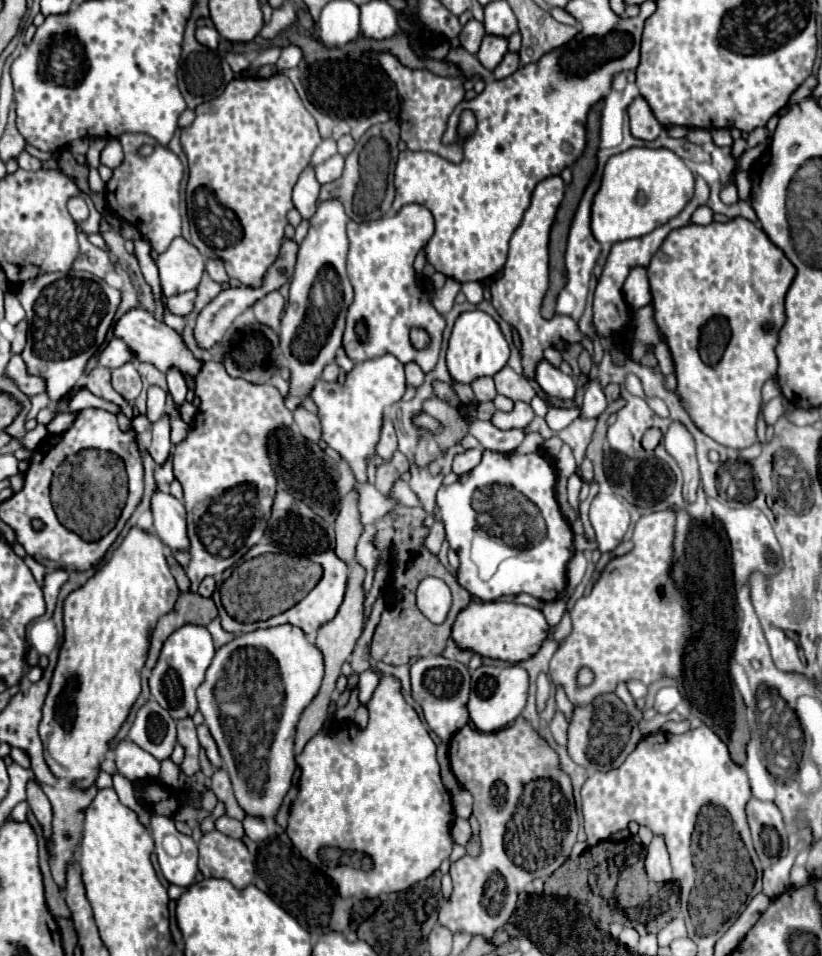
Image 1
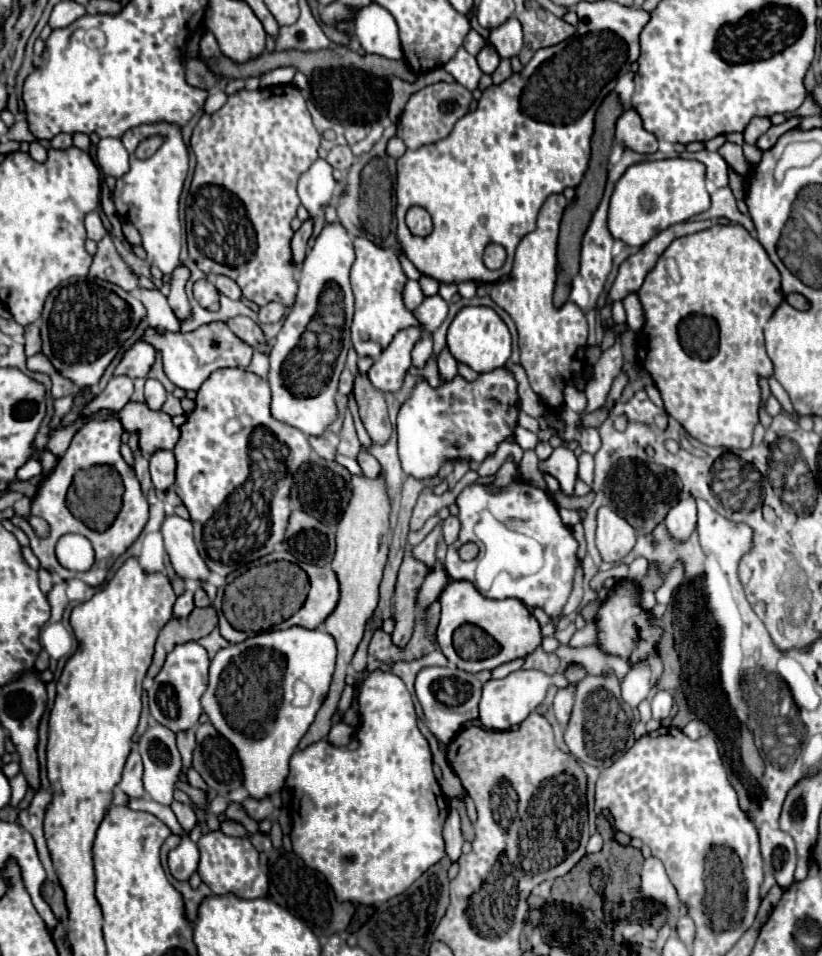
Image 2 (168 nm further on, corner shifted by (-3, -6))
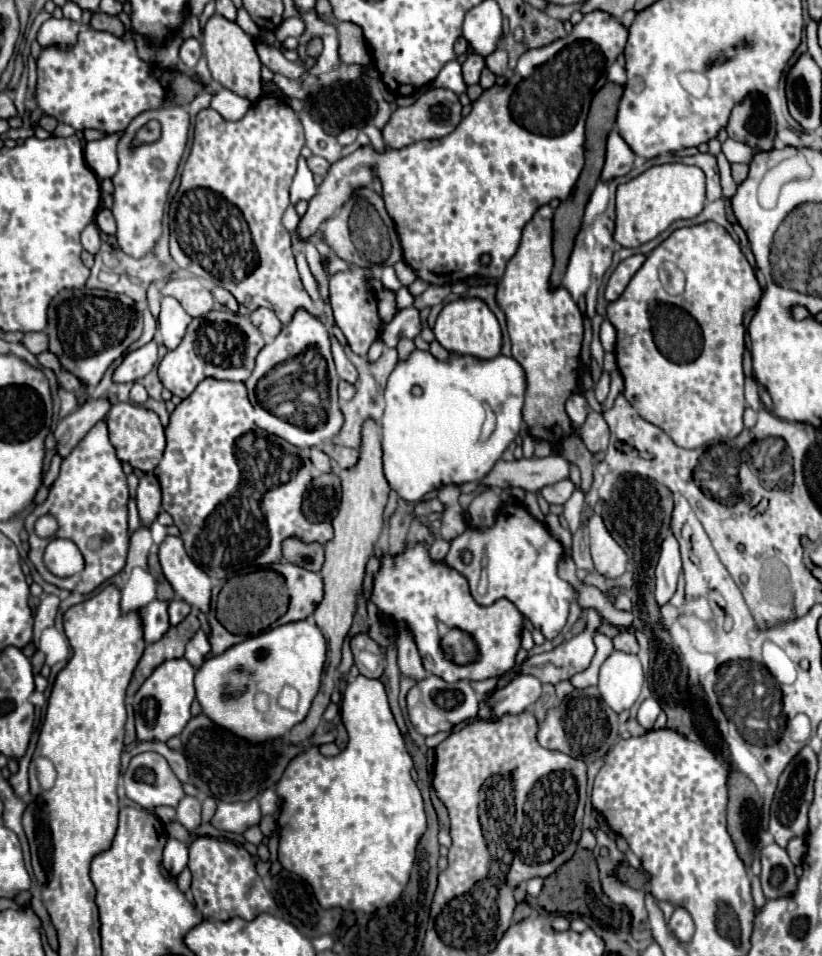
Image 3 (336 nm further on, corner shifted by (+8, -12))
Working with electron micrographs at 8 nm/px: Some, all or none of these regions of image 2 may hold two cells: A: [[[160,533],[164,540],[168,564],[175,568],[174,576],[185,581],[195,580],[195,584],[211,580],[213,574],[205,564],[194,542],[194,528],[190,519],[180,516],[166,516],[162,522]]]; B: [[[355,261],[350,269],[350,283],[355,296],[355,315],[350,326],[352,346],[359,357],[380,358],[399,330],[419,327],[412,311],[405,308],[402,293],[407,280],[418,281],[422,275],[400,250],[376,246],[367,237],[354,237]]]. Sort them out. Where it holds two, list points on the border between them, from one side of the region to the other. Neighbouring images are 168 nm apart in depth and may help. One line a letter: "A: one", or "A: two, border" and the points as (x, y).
A: one
B: two, border (398, 250), (396, 254), (398, 262), (402, 272), (408, 279)

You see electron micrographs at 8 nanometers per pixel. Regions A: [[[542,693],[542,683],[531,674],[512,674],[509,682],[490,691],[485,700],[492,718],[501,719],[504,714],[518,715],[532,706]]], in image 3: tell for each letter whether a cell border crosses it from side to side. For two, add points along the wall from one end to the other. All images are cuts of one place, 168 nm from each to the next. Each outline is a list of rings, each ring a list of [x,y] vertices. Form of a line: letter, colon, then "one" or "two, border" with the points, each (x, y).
A: one

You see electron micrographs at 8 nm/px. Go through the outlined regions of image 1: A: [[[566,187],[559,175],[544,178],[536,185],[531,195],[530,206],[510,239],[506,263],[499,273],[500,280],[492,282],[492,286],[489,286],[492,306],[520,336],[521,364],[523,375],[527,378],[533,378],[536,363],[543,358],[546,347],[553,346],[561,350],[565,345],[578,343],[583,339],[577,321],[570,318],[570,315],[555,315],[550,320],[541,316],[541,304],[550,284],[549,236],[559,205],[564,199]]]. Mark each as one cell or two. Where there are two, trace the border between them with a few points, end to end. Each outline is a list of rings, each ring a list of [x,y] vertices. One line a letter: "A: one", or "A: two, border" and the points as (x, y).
A: one

